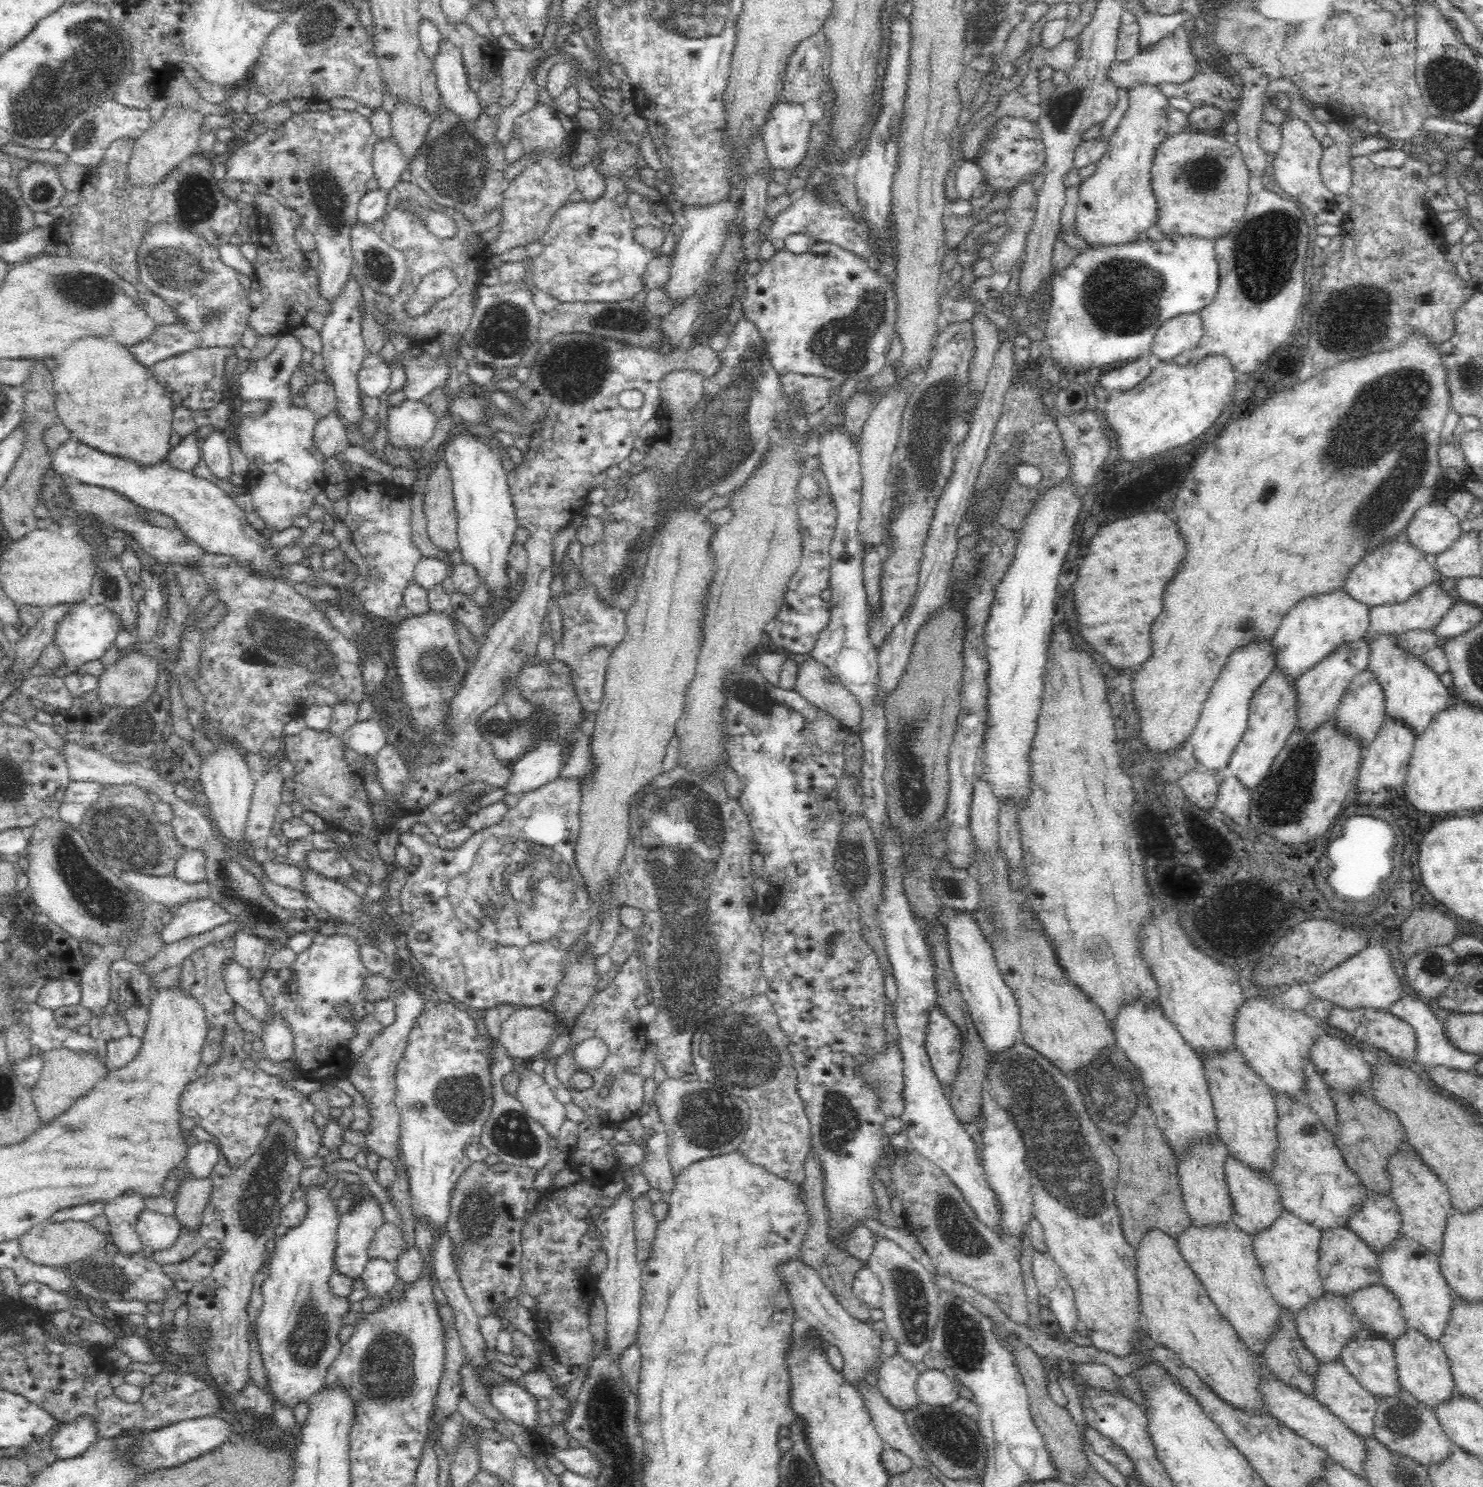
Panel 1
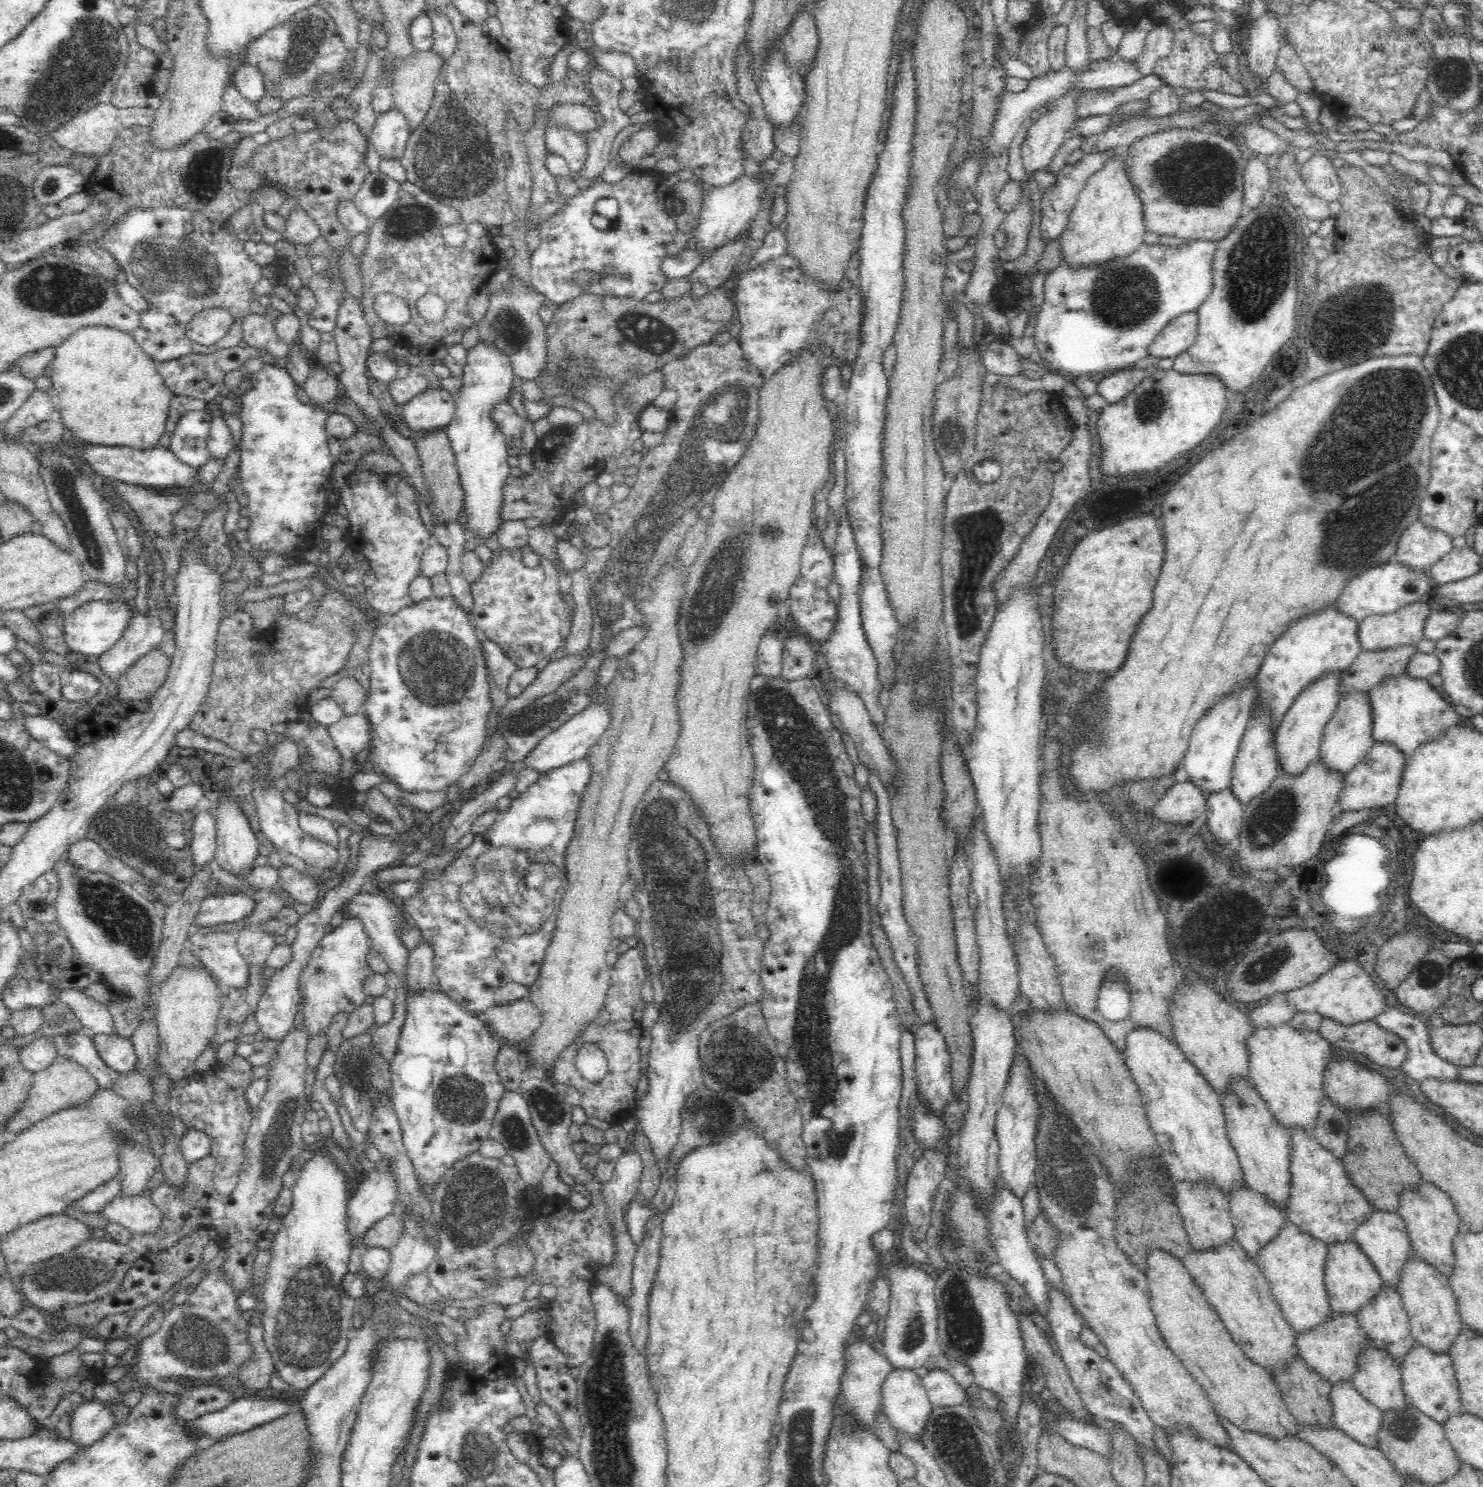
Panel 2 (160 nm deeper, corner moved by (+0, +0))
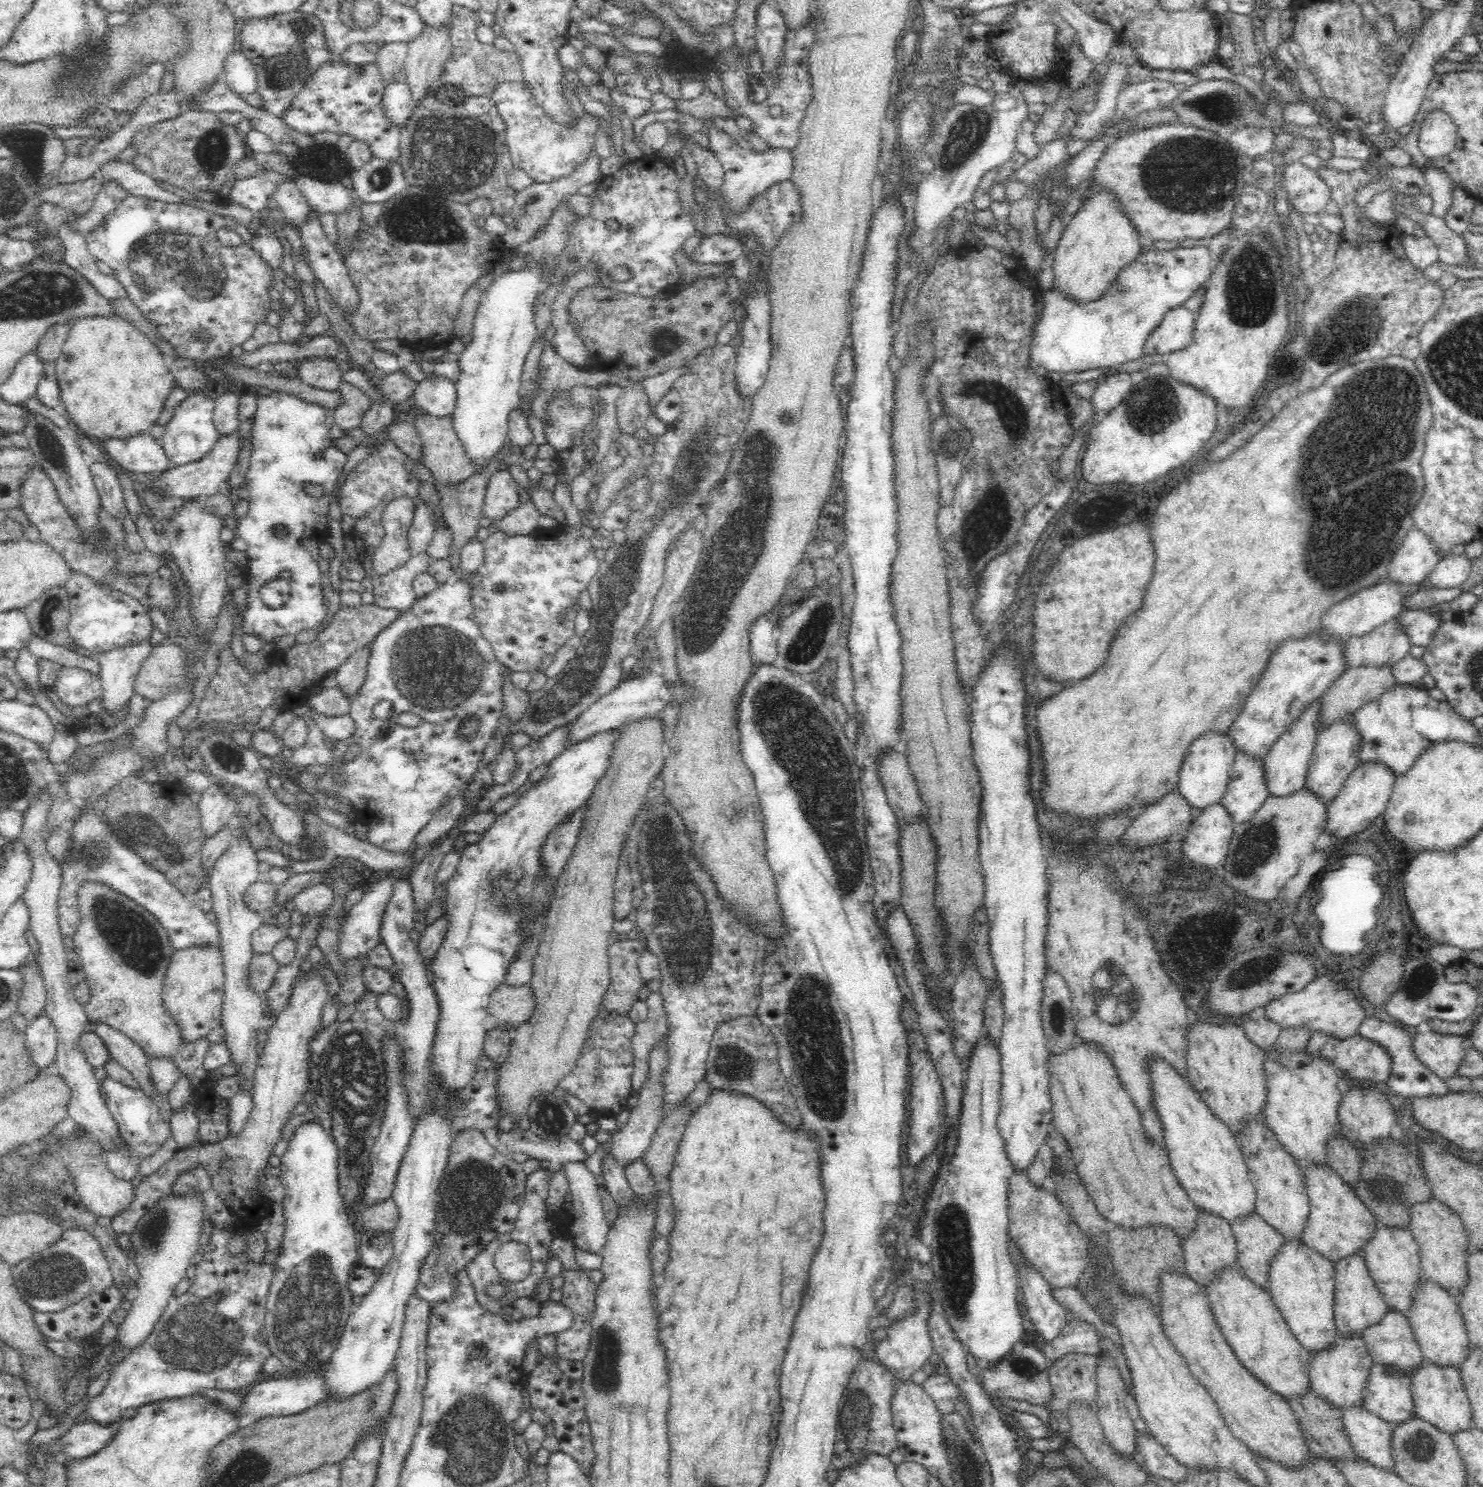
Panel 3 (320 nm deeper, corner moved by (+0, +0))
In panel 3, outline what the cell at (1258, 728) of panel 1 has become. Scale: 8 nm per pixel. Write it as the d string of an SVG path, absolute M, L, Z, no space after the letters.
M1237 749L1230 782L1220 801L1230 811L1234 823L1248 820L1269 795L1264 759L1246 749Z

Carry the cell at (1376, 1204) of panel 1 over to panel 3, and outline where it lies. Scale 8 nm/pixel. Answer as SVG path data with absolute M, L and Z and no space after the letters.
M1378 1222L1374 1232L1365 1240L1361 1256L1380 1290L1388 1308L1406 1312L1409 1307L1414 1285L1422 1277L1419 1265L1418 1245L1414 1235L1406 1225L1385 1225Z

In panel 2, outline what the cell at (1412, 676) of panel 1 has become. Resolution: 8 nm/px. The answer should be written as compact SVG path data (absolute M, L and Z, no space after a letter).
M1406 672L1386 675L1368 691L1374 709L1374 742L1392 741L1407 757L1421 744L1442 736L1445 728L1463 720L1450 703L1442 698L1441 689L1435 688L1424 677L1414 677Z

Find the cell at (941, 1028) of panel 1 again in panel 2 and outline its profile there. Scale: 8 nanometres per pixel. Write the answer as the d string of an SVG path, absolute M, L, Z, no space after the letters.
M935 1021L921 1023L921 1026L913 1032L913 1036L916 1044L916 1067L914 1070L918 1097L926 1099L928 1105L932 1105L938 1115L942 1115L942 1110L953 1098L953 1058L949 1052L949 1044L946 1043L946 1037L942 1035Z

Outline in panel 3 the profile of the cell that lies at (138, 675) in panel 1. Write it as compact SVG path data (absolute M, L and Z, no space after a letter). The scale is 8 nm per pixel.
M164 640L152 648L152 652L138 669L133 692L148 700L158 700L172 685L183 683L186 667L186 650L170 640Z

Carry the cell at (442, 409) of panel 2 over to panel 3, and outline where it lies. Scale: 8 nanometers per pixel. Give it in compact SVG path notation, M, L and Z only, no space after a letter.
M427 376L418 382L412 400L421 414L436 418L451 416L457 401L455 383L441 376Z

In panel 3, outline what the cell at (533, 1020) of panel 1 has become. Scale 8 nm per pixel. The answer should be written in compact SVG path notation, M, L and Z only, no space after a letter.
M503 984L493 993L488 1012L498 1020L501 1027L522 1026L530 1020L536 1008L531 988L512 988Z

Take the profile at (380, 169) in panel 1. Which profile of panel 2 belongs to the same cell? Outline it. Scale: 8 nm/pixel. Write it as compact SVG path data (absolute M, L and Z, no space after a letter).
M390 110L376 118L373 126L370 142L380 156L381 162L384 160L397 160L401 162L408 142L409 130L403 116L395 110Z

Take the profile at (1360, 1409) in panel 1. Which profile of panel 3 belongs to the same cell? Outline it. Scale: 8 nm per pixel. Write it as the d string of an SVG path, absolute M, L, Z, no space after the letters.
M1348 1406L1341 1411L1344 1431L1354 1454L1373 1462L1379 1468L1394 1470L1394 1461L1390 1455L1392 1424L1363 1406Z

